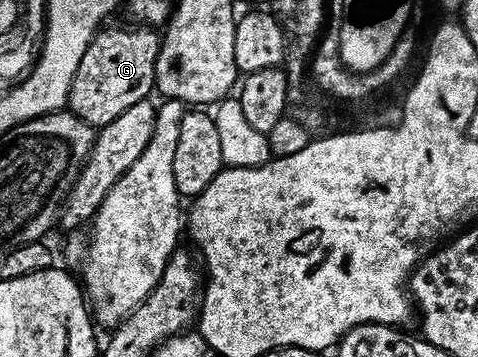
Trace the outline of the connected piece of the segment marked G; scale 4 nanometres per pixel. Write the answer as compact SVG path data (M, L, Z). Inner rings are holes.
M113 25L110 29L98 28L94 33L87 51L83 51L83 59L79 59L79 67L75 67L75 75L69 84L67 98L68 112L73 113L79 119L83 119L88 125L100 127L119 119L127 107L135 107L135 103L146 100L155 89L155 63L161 50L161 39L156 29L148 27L128 27Z

